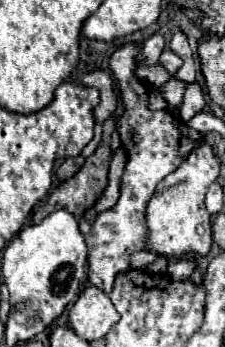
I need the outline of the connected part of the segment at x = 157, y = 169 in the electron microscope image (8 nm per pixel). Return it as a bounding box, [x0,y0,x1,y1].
[86,45,204,293]

